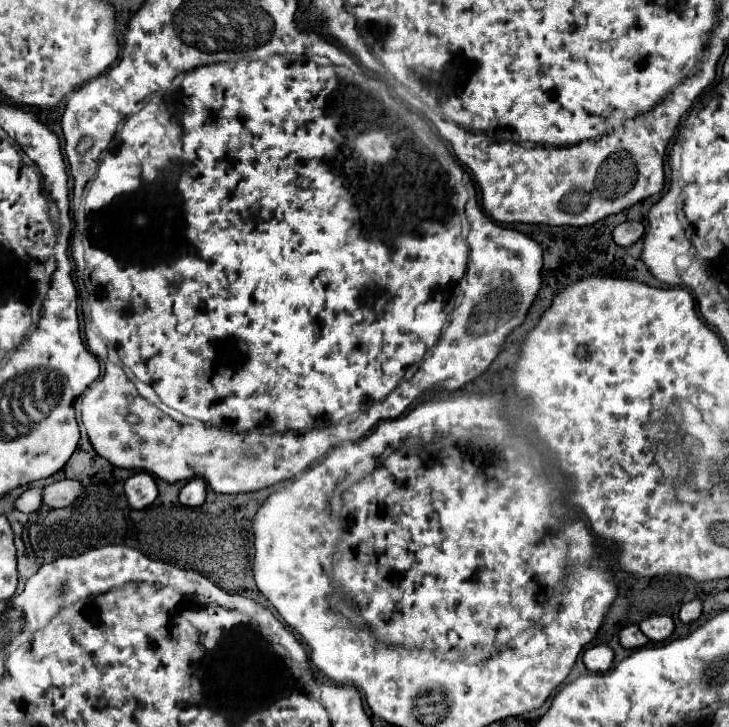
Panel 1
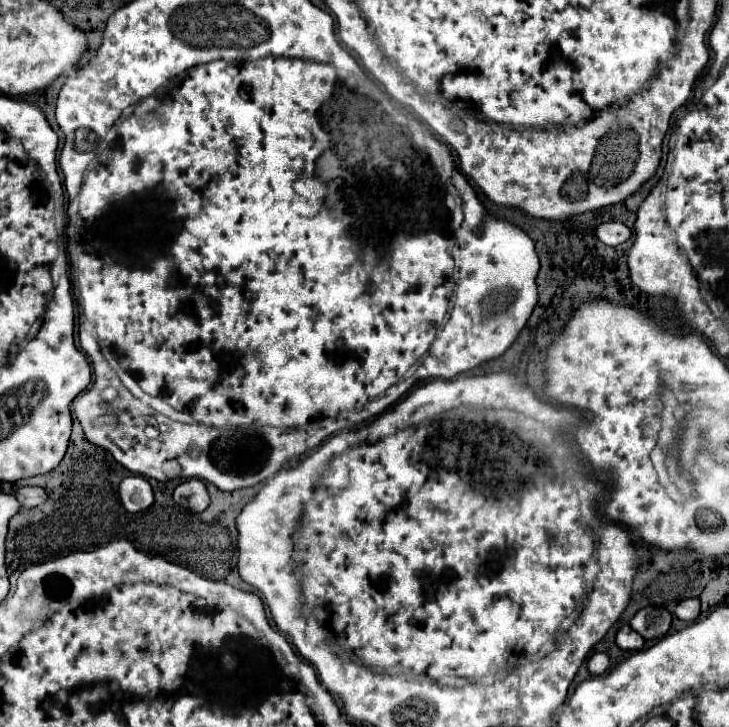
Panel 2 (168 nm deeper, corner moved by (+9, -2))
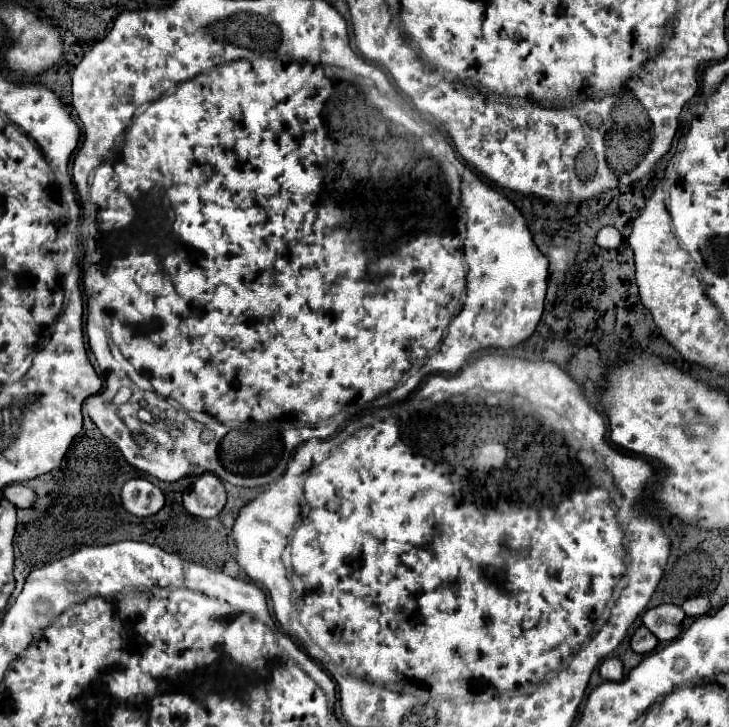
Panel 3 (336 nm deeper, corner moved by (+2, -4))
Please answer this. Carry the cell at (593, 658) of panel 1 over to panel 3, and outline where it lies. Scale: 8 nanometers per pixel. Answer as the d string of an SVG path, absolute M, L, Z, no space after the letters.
M607 658L601 666L599 666L599 674L603 680L613 680L619 682L623 678L623 662L619 658Z

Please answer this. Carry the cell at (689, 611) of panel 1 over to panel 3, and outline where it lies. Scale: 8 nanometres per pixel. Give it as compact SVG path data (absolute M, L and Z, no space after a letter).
M699 596L699 598L689 598L685 604L683 604L683 610L687 616L703 616L709 612L709 598L705 596Z

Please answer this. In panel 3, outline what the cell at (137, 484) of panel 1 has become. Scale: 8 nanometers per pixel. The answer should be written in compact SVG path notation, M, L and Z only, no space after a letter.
M133 478L133 480L127 480L121 488L121 504L129 514L147 518L157 514L163 508L165 496L149 480Z

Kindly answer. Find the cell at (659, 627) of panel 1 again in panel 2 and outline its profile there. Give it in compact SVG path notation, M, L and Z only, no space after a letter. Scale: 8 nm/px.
M642 608L636 612L636 616L630 620L630 626L640 632L646 640L662 638L670 628L672 616L664 608Z

